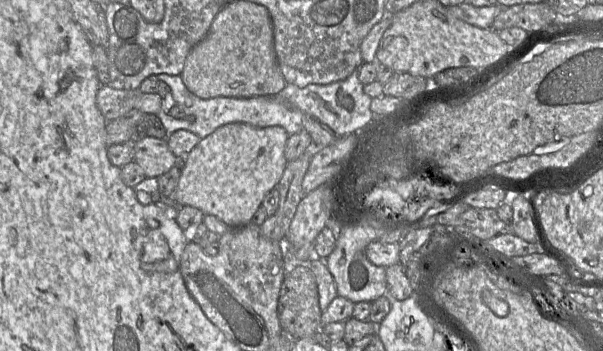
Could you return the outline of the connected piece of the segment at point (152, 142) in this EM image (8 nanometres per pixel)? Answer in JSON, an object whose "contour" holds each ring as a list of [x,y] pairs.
{"contour":[[[139,137],[134,139],[134,162],[146,177],[159,177],[174,167],[178,159],[169,149],[166,139]]]}

